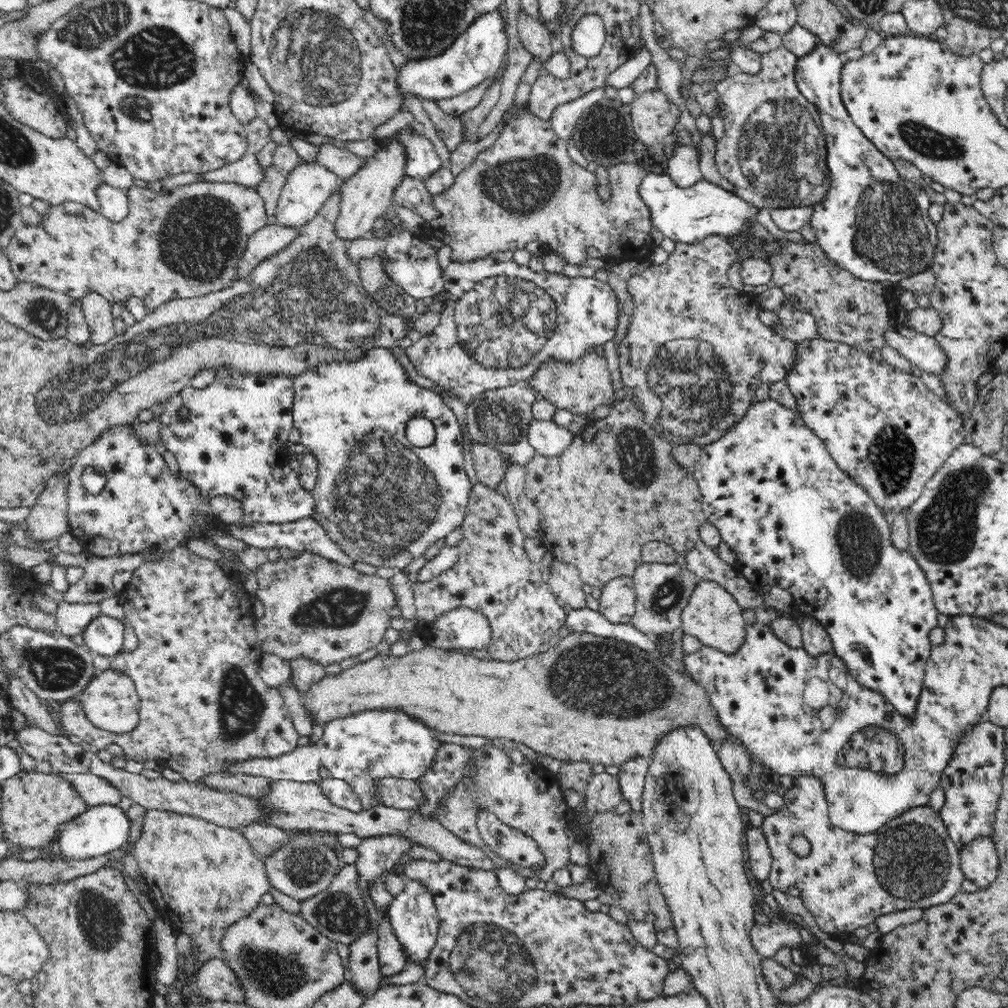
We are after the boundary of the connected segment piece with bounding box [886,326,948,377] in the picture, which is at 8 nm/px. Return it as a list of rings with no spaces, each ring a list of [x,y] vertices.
[[[898,326],[898,330],[888,330],[886,343],[923,372],[939,377],[946,372],[948,366],[946,351],[938,345],[934,337]]]

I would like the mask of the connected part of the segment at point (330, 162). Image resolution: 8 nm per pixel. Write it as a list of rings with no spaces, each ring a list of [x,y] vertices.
[[[328,144],[320,146],[316,160],[318,164],[337,174],[340,180],[350,178],[365,167],[365,158],[350,152],[347,148],[340,149]]]

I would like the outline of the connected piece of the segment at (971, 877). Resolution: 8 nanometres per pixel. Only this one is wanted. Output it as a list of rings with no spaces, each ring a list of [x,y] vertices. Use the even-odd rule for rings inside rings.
[[[980,838],[980,840],[968,844],[964,850],[960,851],[959,857],[961,858],[963,877],[968,881],[972,881],[978,887],[978,890],[987,889],[998,878],[999,858],[991,838]]]

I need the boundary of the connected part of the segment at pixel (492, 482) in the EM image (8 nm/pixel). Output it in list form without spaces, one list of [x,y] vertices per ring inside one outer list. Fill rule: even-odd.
[[[471,443],[473,443],[473,446],[471,446],[471,456],[474,460],[474,469],[478,482],[490,489],[496,490],[505,478],[501,452],[484,444]]]

